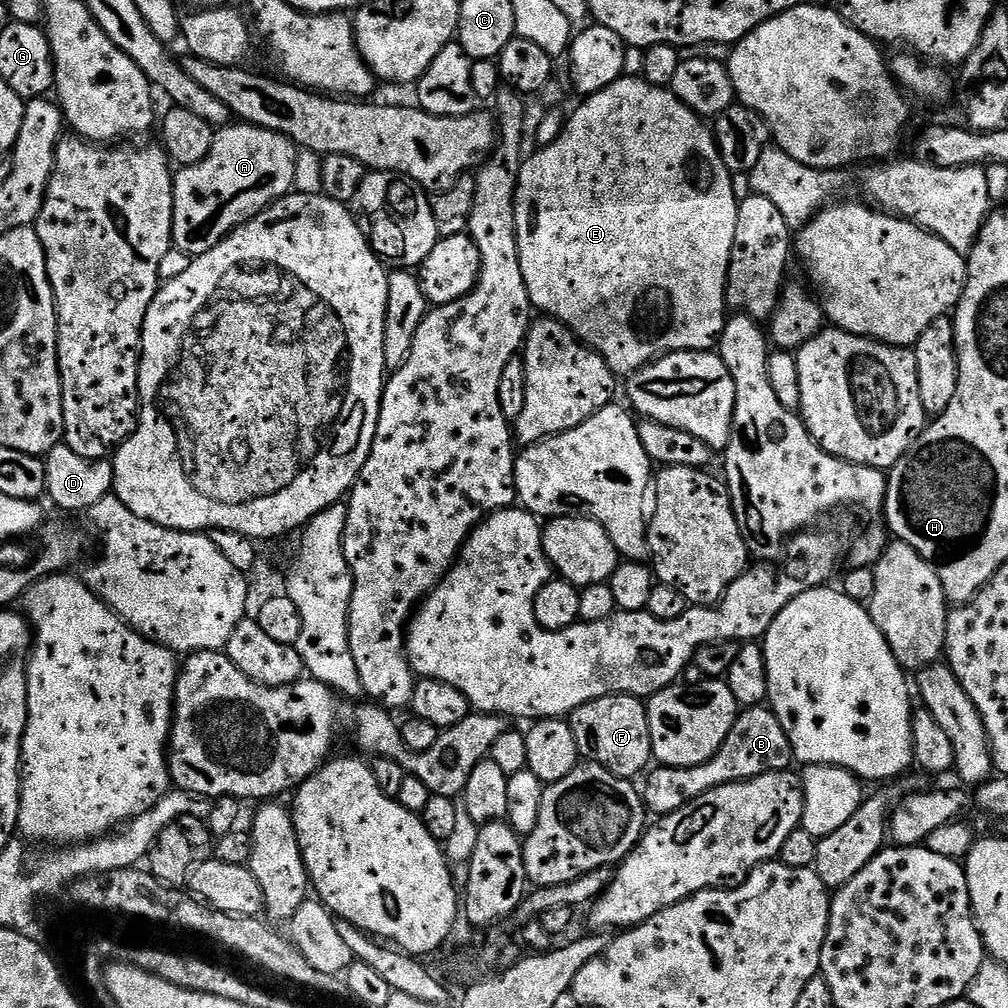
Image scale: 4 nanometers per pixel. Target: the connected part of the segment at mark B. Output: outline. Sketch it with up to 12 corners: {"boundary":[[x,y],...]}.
{"boundary":[[771,707],[737,715],[706,762],[653,767],[653,817],[718,786],[787,772],[790,738]]}

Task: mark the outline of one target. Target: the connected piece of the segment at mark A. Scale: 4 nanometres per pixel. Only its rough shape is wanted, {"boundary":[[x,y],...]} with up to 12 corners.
{"boundary":[[219,129],[175,173],[175,251],[206,254],[294,188],[298,149]]}

